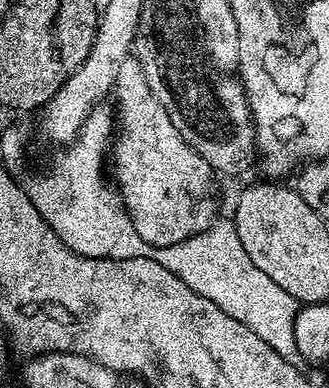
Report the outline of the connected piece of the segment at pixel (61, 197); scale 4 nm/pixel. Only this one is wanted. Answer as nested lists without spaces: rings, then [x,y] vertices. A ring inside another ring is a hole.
[[[100,101],[96,107],[89,113],[89,117],[84,121],[83,128],[74,142],[66,144],[63,151],[51,163],[51,168],[44,175],[39,175],[36,179],[31,179],[25,183],[27,196],[31,198],[31,204],[41,213],[41,217],[51,226],[53,233],[63,242],[70,251],[76,251],[78,255],[84,255],[90,259],[128,259],[129,257],[149,257],[165,269],[169,269],[193,293],[201,293],[201,297],[209,297],[217,309],[229,313],[233,321],[241,321],[245,329],[253,329],[269,349],[281,353],[285,361],[293,364],[300,362],[301,356],[297,345],[297,338],[294,336],[295,318],[301,308],[301,304],[294,299],[281,285],[277,285],[249,261],[249,253],[245,253],[244,247],[241,246],[241,237],[237,237],[237,229],[230,218],[216,218],[214,223],[204,227],[201,233],[197,233],[192,239],[181,241],[177,245],[168,247],[151,247],[141,237],[137,237],[137,229],[133,229],[131,224],[131,214],[123,205],[123,200],[119,198],[116,188],[107,184],[107,179],[103,176],[103,158],[107,155],[107,142],[112,142],[113,131],[111,135],[111,115],[113,119],[113,107],[110,102]]]

